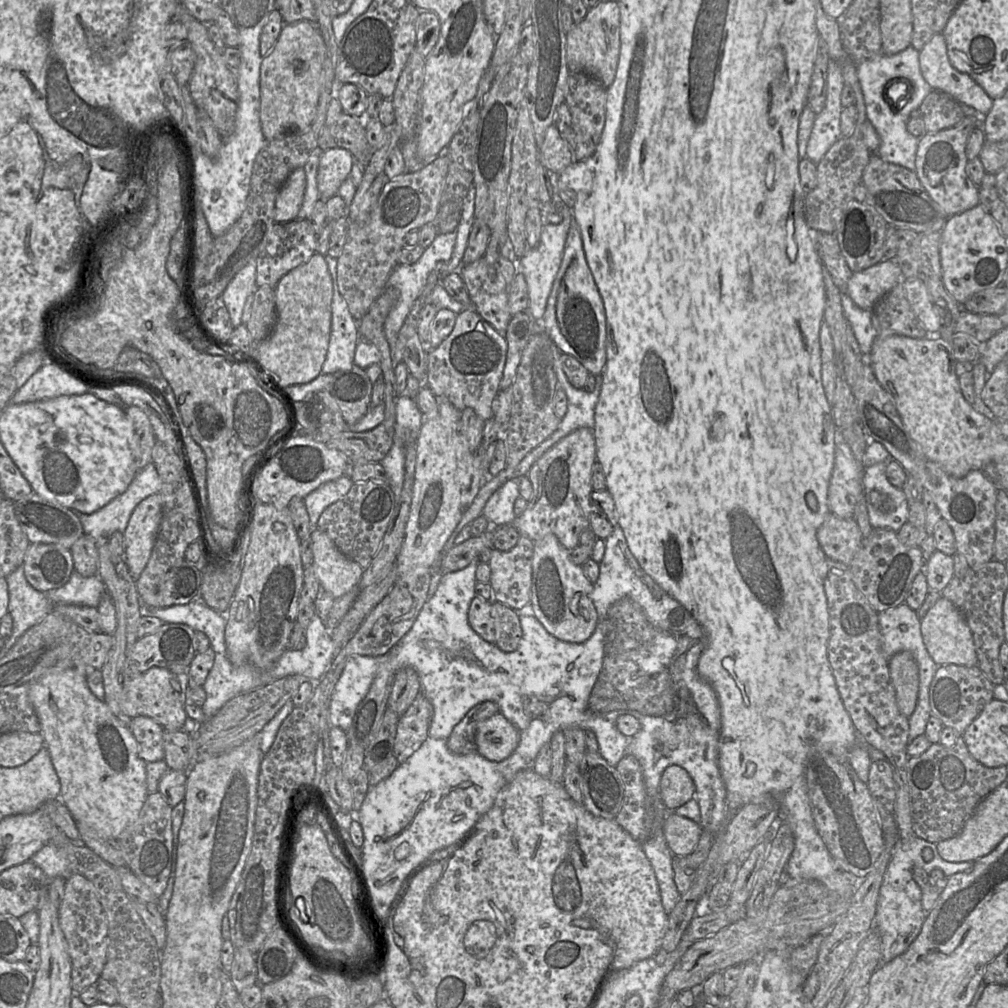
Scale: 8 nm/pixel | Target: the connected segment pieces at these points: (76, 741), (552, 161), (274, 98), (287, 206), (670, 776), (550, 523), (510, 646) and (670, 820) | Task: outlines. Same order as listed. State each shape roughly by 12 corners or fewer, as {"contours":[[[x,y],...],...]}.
{"contours":[[[53,667],[29,699],[76,823],[113,839],[148,796],[129,727]],[[555,125],[545,132],[539,161],[561,172],[575,161],[573,150]],[[284,24],[260,66],[266,141],[308,132],[326,47]],[[304,168],[281,186],[275,224],[297,218],[306,188]],[[680,766],[662,773],[660,794],[669,811],[694,799],[695,785]],[[576,429],[527,473],[511,525],[571,551],[589,527],[595,440]],[[495,600],[495,645],[515,651],[523,635],[519,615]],[[674,813],[663,825],[675,857],[691,854],[700,823]]]}

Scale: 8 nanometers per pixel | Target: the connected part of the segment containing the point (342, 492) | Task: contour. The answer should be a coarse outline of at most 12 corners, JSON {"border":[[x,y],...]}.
{"border":[[348,475],[323,483],[304,497],[311,527],[344,497]]}

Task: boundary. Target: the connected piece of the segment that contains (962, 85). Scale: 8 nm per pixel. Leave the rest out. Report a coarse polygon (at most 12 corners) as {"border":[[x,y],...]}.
{"border":[[942,33],[919,51],[933,90],[986,115],[993,100],[950,62]]}

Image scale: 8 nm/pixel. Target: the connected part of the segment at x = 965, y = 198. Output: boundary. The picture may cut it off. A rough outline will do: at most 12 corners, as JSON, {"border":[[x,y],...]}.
{"border":[[976,119],[918,141],[915,172],[948,217],[979,205]]}

